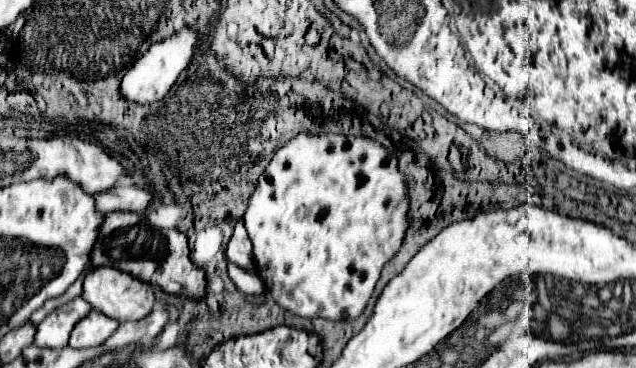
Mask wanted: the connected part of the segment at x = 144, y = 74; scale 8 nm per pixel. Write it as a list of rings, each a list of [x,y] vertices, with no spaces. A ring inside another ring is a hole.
[[[183,27],[179,31],[175,31],[171,37],[167,37],[161,43],[155,43],[149,47],[149,51],[123,75],[121,79],[121,95],[123,99],[131,101],[131,103],[139,103],[139,105],[151,105],[159,99],[163,99],[171,85],[177,81],[179,73],[189,65],[191,57],[193,57],[193,47],[197,41],[197,31],[191,27]]]

